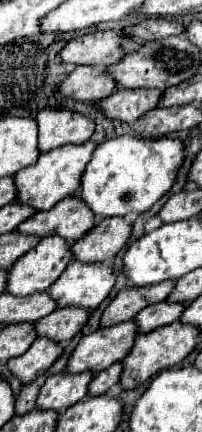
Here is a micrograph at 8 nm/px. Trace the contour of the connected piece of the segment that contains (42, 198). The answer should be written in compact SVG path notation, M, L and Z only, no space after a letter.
M86 140L84 144L72 144L72 146L60 146L50 152L40 154L36 166L28 166L20 170L16 178L16 188L18 188L18 202L30 204L36 210L50 210L56 202L60 202L66 196L72 196L80 188L82 174L86 170L86 164L92 158L92 152L98 144L92 140Z

